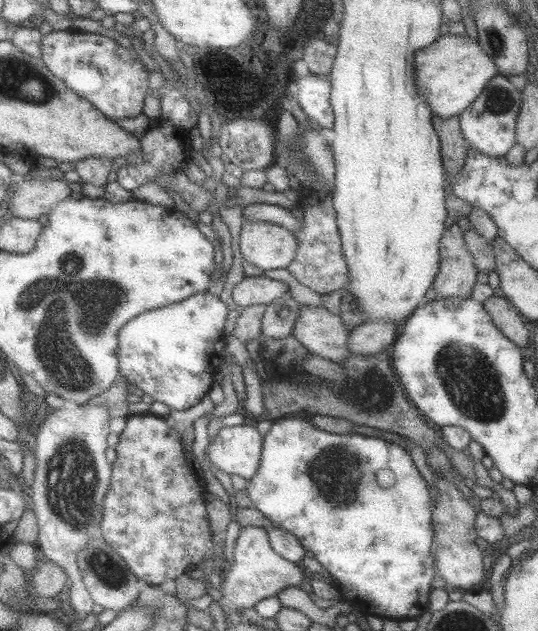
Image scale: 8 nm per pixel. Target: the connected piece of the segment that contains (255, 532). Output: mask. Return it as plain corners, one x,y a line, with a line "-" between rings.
242,527
236,540
234,560
225,570
221,571
222,584
220,584
220,597
218,604
227,615
228,612
238,612
242,609
255,609
261,600
277,596
283,589
290,586
299,586
310,574
302,564
288,561
279,554
271,544
269,532
266,528

